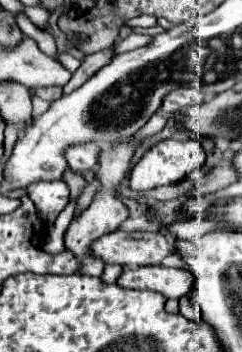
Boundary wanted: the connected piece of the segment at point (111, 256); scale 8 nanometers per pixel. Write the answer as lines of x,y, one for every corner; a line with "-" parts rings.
114,231
94,241
90,245
90,253
94,253
94,257
100,257
104,263
140,267
158,265
164,257
174,253
174,247
162,233

